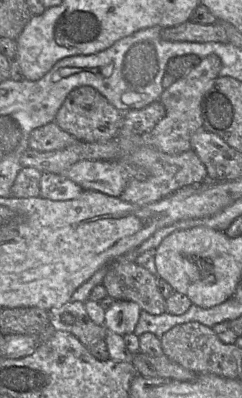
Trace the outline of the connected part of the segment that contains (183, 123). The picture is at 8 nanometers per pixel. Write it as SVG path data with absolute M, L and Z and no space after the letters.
M210 54L163 91L159 100L164 105L166 113L151 131L142 134L146 144L172 155L191 150L191 136L203 128L202 98L208 86L219 76L221 67L221 59L215 54Z

